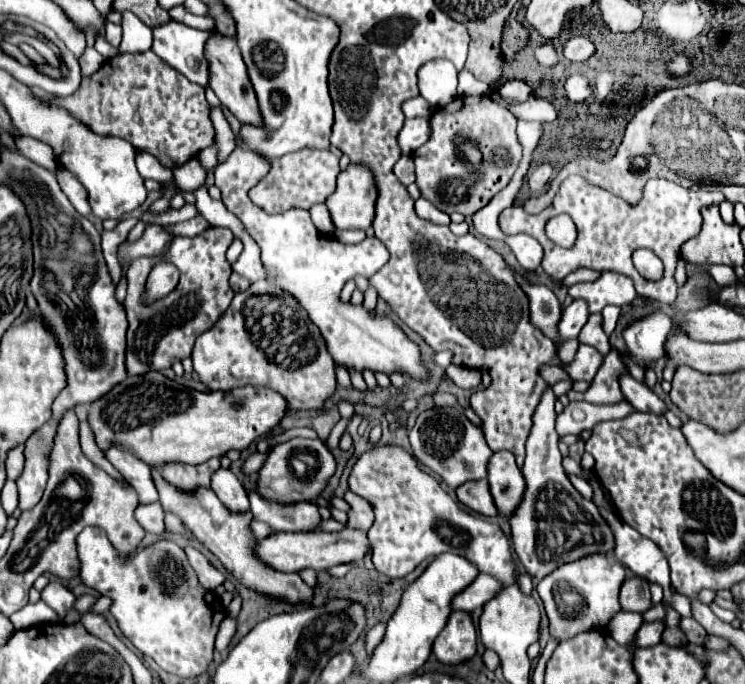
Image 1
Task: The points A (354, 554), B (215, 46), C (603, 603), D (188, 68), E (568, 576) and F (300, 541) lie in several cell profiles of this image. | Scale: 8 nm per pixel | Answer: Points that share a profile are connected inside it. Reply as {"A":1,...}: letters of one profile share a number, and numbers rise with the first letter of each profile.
{"A":1,"B":2,"C":3,"D":4,"E":3,"F":1}

